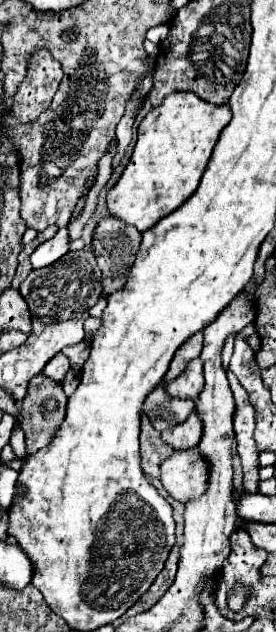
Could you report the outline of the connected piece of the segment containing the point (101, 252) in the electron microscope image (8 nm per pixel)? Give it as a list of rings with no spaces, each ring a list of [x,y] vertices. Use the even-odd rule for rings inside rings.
[[[103,218],[93,234],[93,252],[103,272],[103,294],[123,288],[133,258],[141,244],[141,232],[119,218]]]

